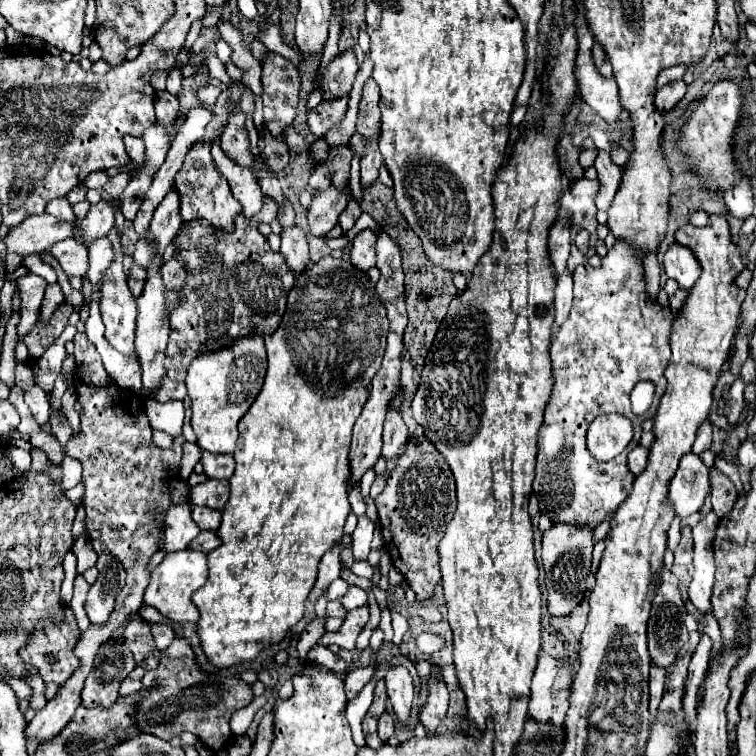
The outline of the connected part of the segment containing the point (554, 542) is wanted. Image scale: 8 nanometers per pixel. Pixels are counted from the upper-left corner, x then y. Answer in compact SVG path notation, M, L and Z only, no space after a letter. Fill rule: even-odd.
M555 524L551 530L543 534L543 570L545 570L545 586L547 586L547 610L551 616L569 616L573 608L585 596L585 578L591 566L591 552L593 552L593 530Z

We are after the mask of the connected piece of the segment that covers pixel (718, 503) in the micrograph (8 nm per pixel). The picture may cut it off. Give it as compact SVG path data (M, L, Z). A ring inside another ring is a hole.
M711 468L711 502L713 502L713 512L723 518L725 514L731 512L735 500L737 500L737 490L733 488L733 484L717 470Z

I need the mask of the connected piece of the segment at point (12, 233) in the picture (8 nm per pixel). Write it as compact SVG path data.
M41 214L29 216L23 220L23 224L11 228L5 238L5 246L7 252L19 252L21 256L27 256L51 248L55 242L71 236L73 232L67 232L67 222L55 220L51 214Z

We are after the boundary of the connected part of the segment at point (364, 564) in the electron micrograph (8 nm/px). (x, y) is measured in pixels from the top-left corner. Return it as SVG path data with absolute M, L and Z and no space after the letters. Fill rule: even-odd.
M367 560L364 561L355 561L353 565L351 566L351 571L360 576L367 578L369 580L373 577L373 568L370 566Z

